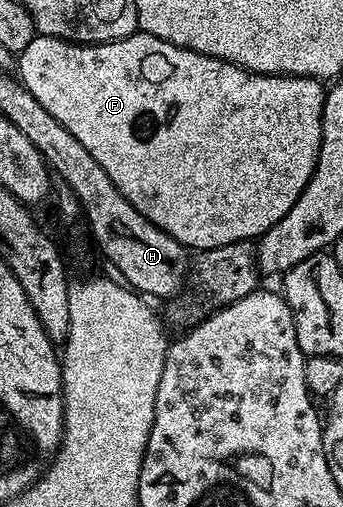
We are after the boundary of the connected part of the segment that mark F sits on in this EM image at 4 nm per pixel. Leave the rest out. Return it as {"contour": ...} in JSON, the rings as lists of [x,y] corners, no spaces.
{"contour":[[[137,31],[133,36],[123,40],[109,40],[106,44],[75,44],[61,40],[55,36],[35,35],[22,52],[17,53],[17,79],[21,80],[27,90],[100,162],[104,174],[112,178],[116,190],[148,218],[160,230],[164,230],[176,242],[187,250],[201,250],[228,246],[241,240],[253,241],[262,237],[269,228],[276,226],[292,206],[296,206],[296,198],[308,186],[312,174],[316,170],[316,162],[322,145],[322,111],[326,101],[323,81],[314,80],[311,76],[265,76],[259,72],[250,72],[239,64],[224,62],[220,58],[212,58],[208,54],[200,54],[196,50],[188,50],[180,46],[172,46],[172,42],[164,42],[160,38],[150,36],[147,32]]]}

